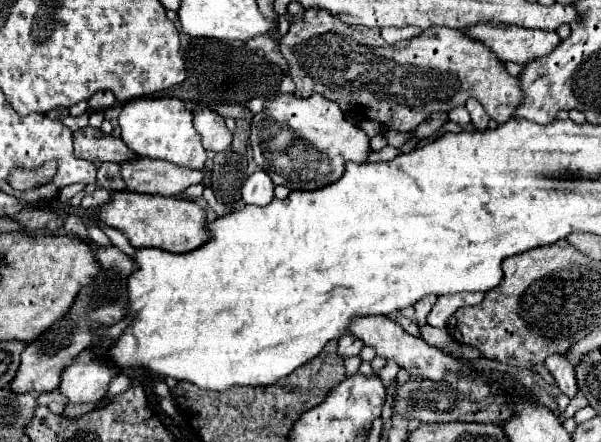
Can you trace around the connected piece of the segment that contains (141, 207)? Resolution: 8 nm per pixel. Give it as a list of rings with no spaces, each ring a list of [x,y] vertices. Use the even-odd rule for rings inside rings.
[[[114,192],[112,202],[94,210],[102,222],[124,232],[134,248],[160,248],[168,252],[196,250],[206,242],[206,212],[202,206],[182,198],[166,198],[158,194]]]

